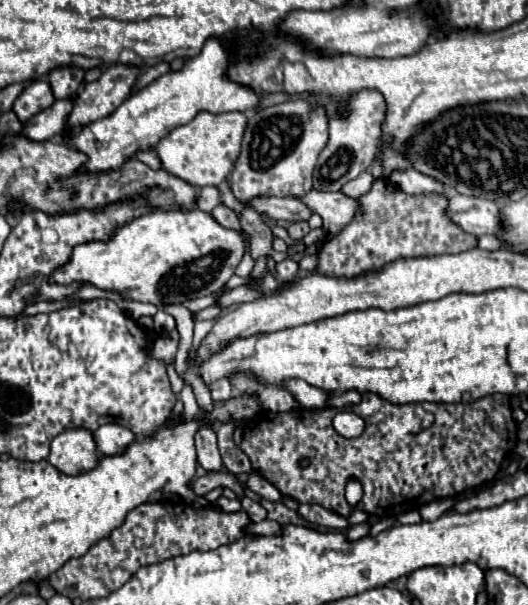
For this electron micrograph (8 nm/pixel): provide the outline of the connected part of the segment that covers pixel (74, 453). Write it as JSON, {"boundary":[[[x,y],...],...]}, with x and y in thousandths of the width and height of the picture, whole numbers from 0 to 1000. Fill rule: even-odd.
{"boundary":[[[136,706],[98,726],[91,762],[125,785],[148,785],[186,772],[189,749],[178,716],[159,706]]]}

